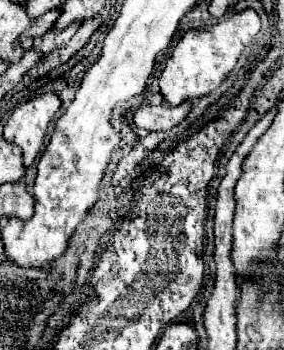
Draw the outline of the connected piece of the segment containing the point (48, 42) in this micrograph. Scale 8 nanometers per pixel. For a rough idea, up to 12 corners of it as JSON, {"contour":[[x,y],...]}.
{"contour":[[73,23],[63,33],[47,31],[45,35],[35,37],[33,47],[47,55],[67,39],[71,39],[79,23]]}

